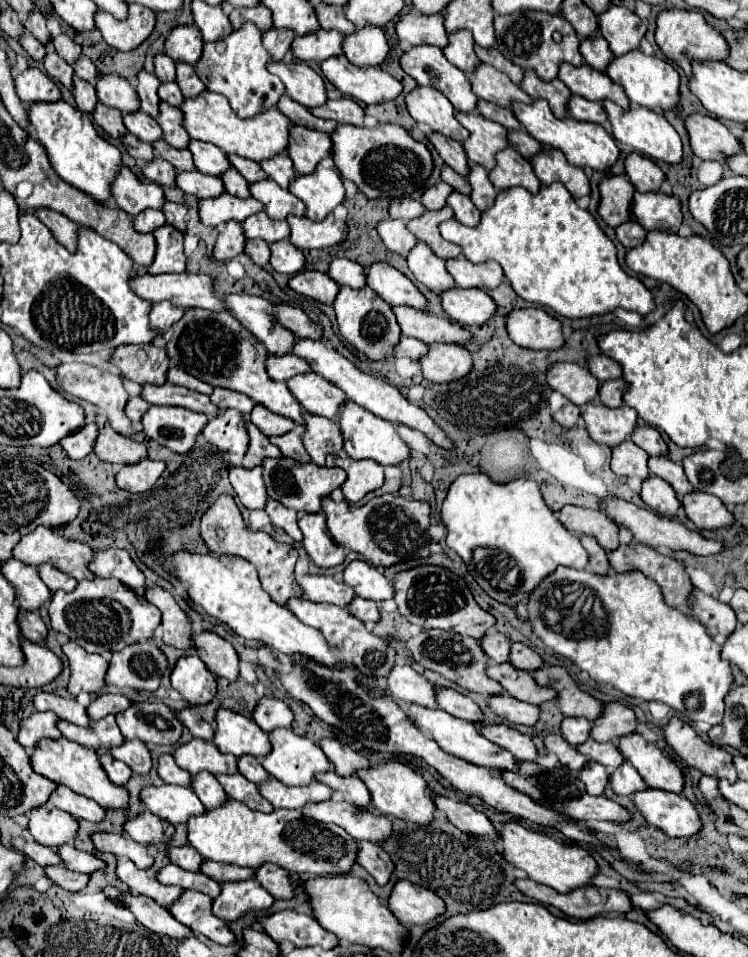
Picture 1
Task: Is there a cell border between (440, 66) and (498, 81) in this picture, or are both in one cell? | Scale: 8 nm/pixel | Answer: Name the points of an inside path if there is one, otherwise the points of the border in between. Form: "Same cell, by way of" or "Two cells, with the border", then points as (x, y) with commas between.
Two cells, with the border (466, 73), (467, 80), (469, 80), (469, 84), (472, 85), (473, 92), (477, 95), (478, 99)

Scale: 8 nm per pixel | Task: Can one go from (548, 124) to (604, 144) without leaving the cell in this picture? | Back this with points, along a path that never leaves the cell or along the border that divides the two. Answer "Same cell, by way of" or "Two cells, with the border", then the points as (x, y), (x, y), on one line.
Same cell, by way of (598, 147)

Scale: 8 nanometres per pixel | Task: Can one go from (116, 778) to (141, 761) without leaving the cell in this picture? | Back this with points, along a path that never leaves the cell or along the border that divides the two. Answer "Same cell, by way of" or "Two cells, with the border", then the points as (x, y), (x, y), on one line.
Two cells, with the border (108, 752), (113, 758), (127, 764), (134, 773)

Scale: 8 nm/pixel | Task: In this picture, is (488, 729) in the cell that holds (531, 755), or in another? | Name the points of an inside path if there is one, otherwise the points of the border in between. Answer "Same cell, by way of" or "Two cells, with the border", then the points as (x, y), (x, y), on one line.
Same cell, by way of (505, 736)

